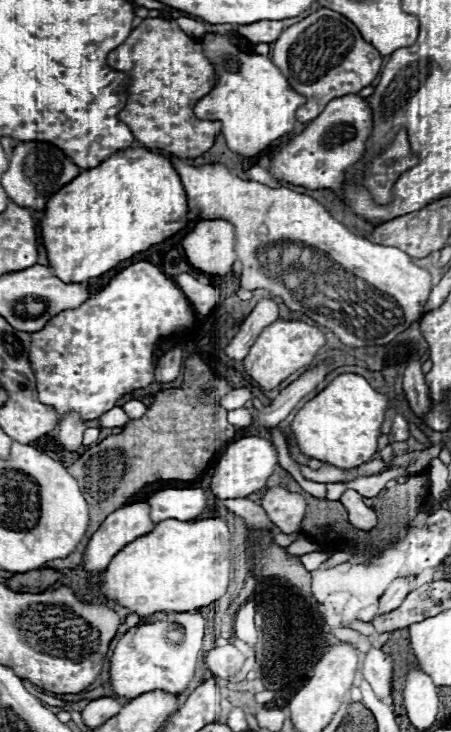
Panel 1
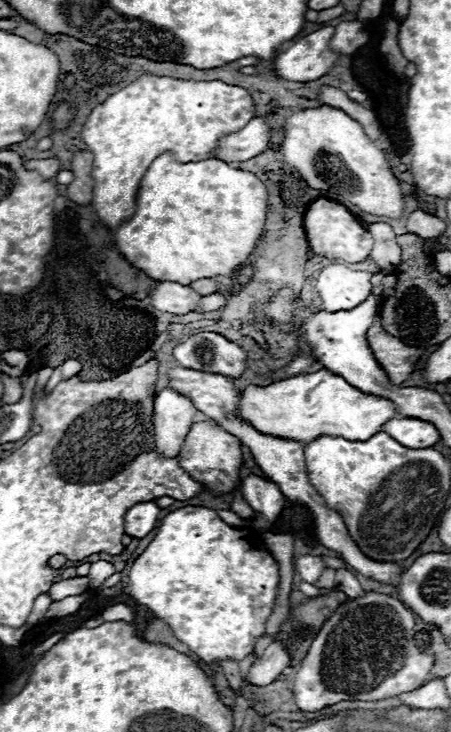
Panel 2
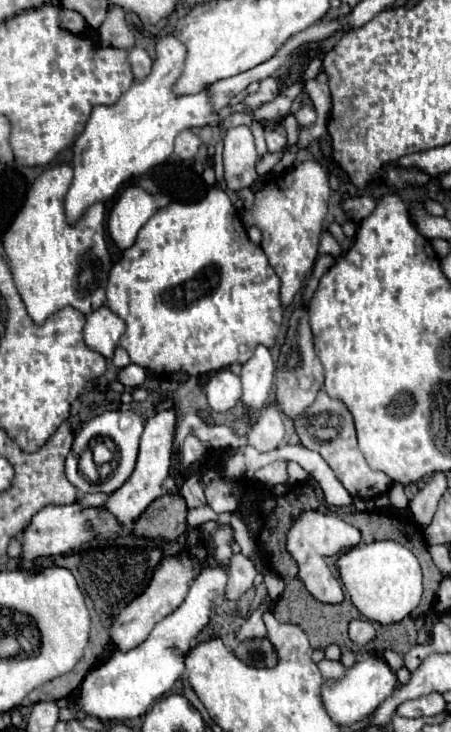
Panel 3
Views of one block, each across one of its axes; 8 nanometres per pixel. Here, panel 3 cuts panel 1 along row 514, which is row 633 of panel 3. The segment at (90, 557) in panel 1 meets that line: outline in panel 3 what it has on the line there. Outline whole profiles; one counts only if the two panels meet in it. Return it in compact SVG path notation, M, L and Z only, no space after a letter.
M182 554L182 558L164 558L158 570L154 572L150 584L146 586L146 592L142 592L142 596L136 596L130 604L126 604L122 612L112 620L110 640L116 646L116 650L128 652L130 648L136 648L138 644L142 644L142 640L146 640L152 628L184 602L190 588L188 582L192 578L196 578L196 562L188 554Z

